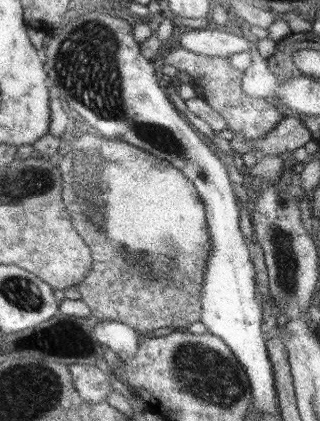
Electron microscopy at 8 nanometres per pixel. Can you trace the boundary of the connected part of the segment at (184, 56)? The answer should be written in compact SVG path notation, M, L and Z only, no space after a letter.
M179 47L171 50L167 56L161 58L161 61L166 66L174 66L176 70L184 70L190 77L192 85L202 88L203 93L200 94L200 98L225 120L227 129L233 134L243 136L245 140L261 138L282 118L272 100L244 95L243 73L234 70L227 58L199 55Z

